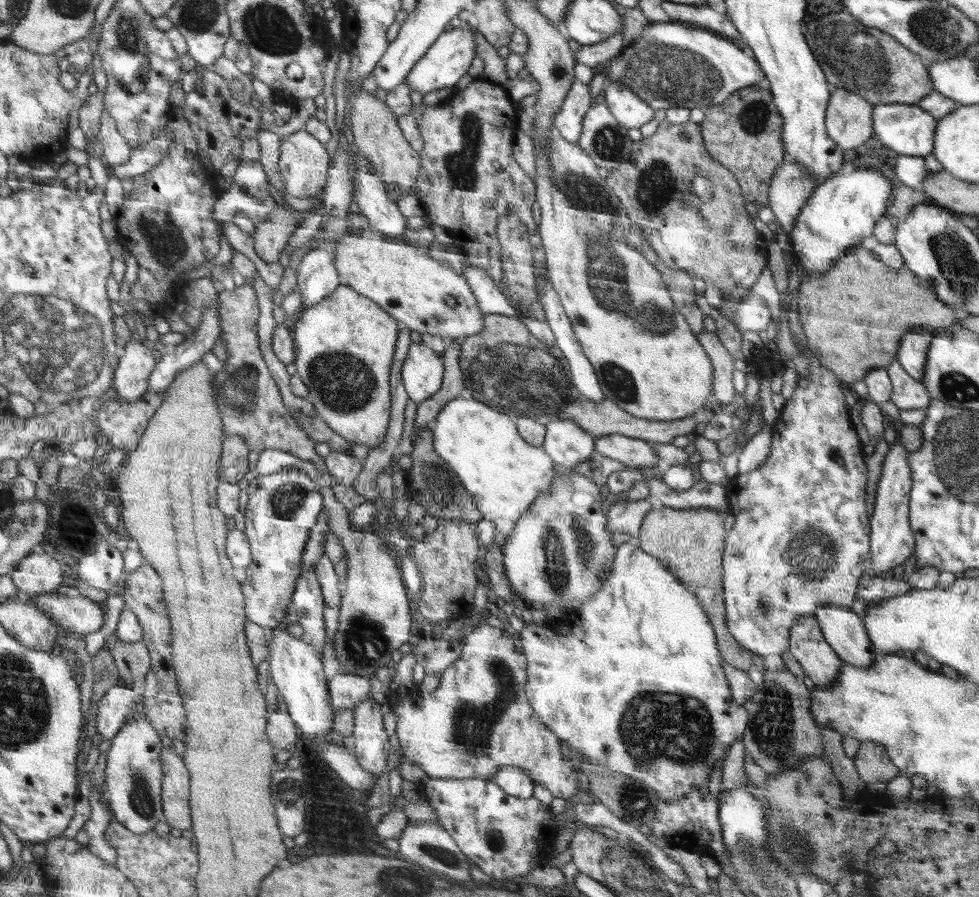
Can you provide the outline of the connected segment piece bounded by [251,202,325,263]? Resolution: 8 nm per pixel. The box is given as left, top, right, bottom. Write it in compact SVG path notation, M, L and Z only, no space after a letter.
M320 202L308 211L291 212L284 204L277 204L275 212L251 233L256 254L268 263L278 262L281 252L296 228L310 215L322 212L324 207L324 202Z

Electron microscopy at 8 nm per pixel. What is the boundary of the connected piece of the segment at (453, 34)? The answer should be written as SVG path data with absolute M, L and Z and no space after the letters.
M473 20L469 23L462 23L461 26L454 27L450 31L444 31L436 38L432 46L426 50L426 54L416 62L412 71L410 71L405 78L405 84L410 92L418 92L422 97L425 97L426 94L430 94L430 92L434 92L434 90L440 90L446 87L454 88L454 84L468 72L470 69L470 62L474 61L474 57L476 56L476 42L474 42L472 23L476 25Z

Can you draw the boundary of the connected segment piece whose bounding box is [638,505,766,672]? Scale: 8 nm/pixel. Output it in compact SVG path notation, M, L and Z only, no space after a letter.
M655 505L644 516L638 540L641 550L660 560L695 594L704 598L704 606L716 622L716 634L720 634L720 646L724 646L724 658L734 668L748 671L756 668L764 671L764 656L752 654L751 650L740 645L740 642L728 630L727 598L724 597L724 548L728 538L729 512L712 510L706 506L700 508L668 508Z

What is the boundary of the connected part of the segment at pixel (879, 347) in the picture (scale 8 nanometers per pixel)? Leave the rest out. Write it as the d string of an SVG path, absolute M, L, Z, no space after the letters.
M862 245L851 248L834 262L824 274L803 276L798 288L798 314L808 338L808 346L819 357L820 364L834 371L836 376L852 385L862 380L872 368L888 368L899 357L900 340L916 328L932 330L957 326L963 314L936 298L935 291L924 287L908 268L895 269L884 263L879 255Z

